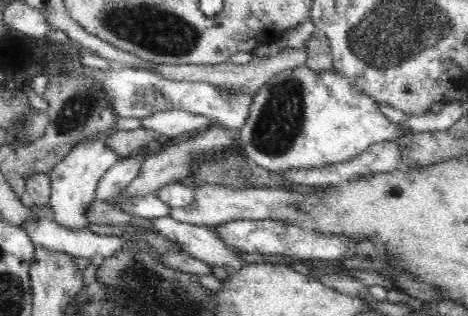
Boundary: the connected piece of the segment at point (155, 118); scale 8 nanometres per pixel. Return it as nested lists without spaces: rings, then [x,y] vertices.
[[[182,109],[155,112],[139,119],[142,128],[155,130],[166,138],[174,137],[176,139],[205,130],[212,120],[202,114],[194,114]]]

